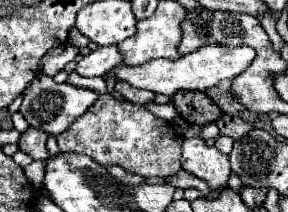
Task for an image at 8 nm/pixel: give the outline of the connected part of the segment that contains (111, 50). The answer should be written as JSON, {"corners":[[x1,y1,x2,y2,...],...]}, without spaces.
{"corners":[[118,45,98,47,96,51,92,51,90,55,82,57,76,63,76,71,82,77,102,77,120,63,124,63,124,57,122,57]]}

